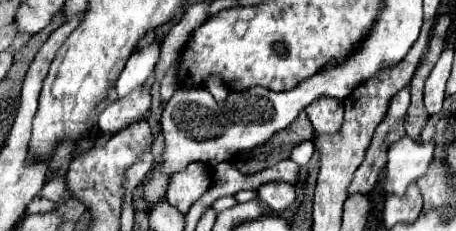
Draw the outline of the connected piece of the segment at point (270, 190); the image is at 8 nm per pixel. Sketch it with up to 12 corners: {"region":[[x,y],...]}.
{"region":[[266,183],[260,201],[274,211],[286,211],[296,201],[290,183]]}

